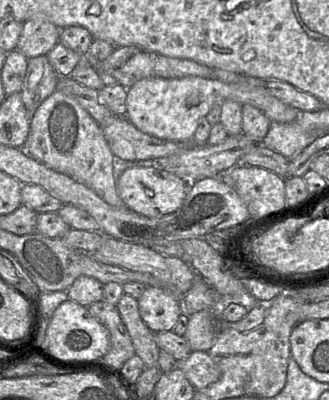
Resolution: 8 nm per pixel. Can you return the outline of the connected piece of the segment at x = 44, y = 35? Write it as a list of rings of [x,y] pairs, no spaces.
[[[44,18],[23,23],[16,49],[27,58],[46,55],[59,41],[60,28]]]

